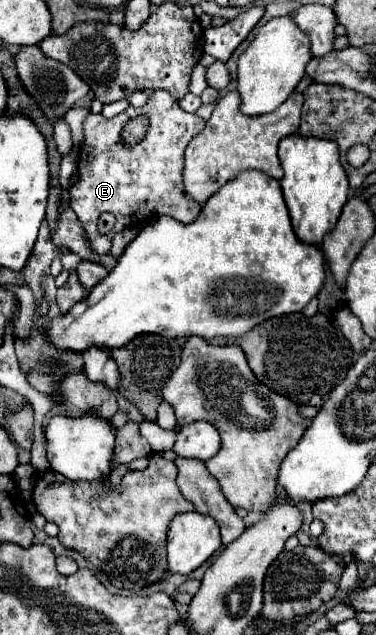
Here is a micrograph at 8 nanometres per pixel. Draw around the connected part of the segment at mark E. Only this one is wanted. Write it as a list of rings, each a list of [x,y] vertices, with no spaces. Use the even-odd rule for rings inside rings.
[[[155,90],[143,108],[129,106],[115,118],[103,118],[89,114],[83,122],[85,142],[79,150],[79,180],[69,190],[69,206],[77,214],[85,238],[95,254],[107,256],[111,252],[111,240],[123,228],[139,228],[159,216],[171,216],[183,224],[193,222],[201,206],[183,188],[183,158],[185,146],[205,128],[205,120],[197,114],[185,112],[177,100],[165,92]],[[147,116],[149,128],[139,144],[121,144],[123,126],[137,118]],[[103,212],[111,212],[117,224],[111,232],[99,234],[97,220]]]

